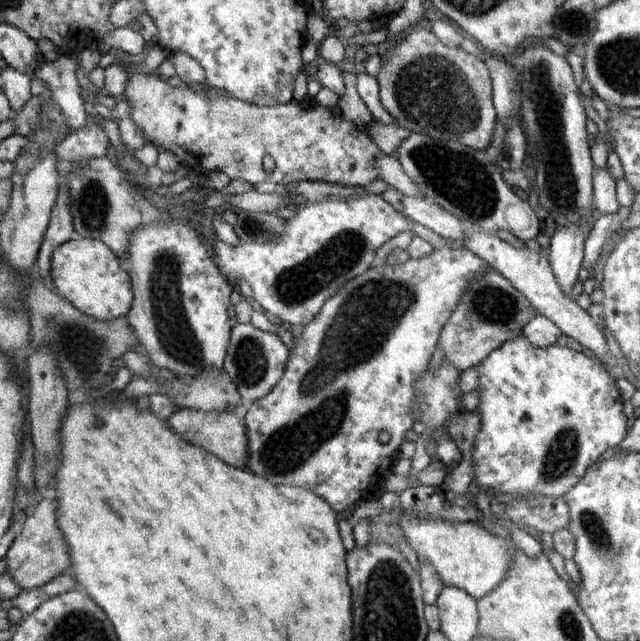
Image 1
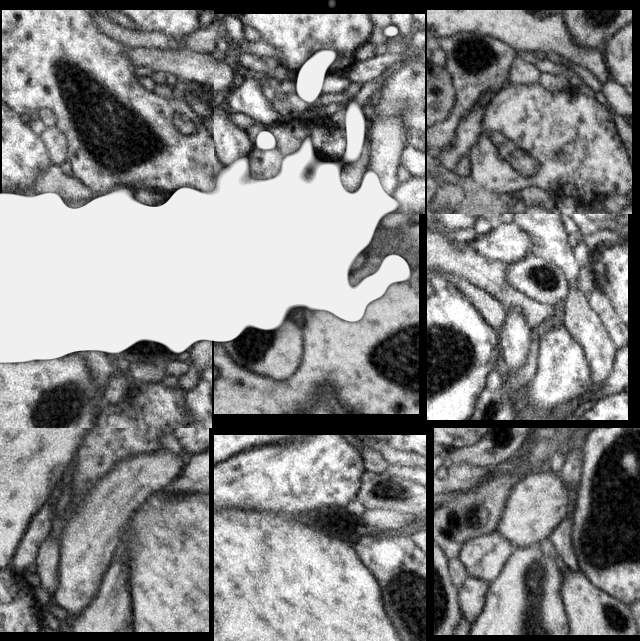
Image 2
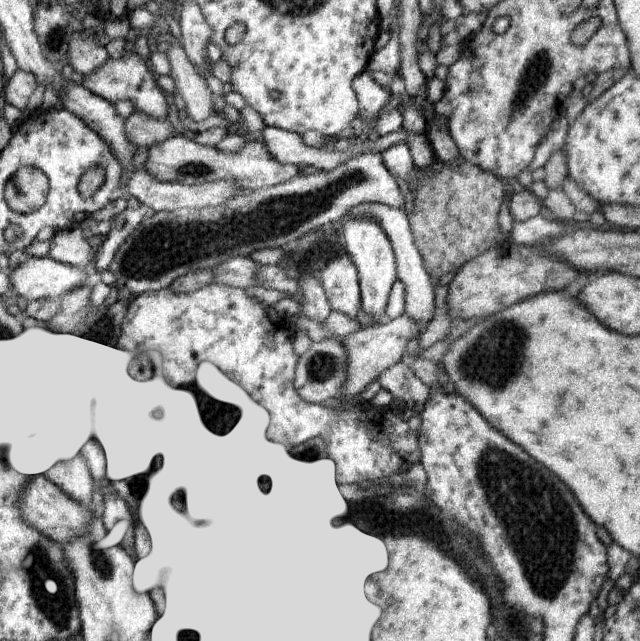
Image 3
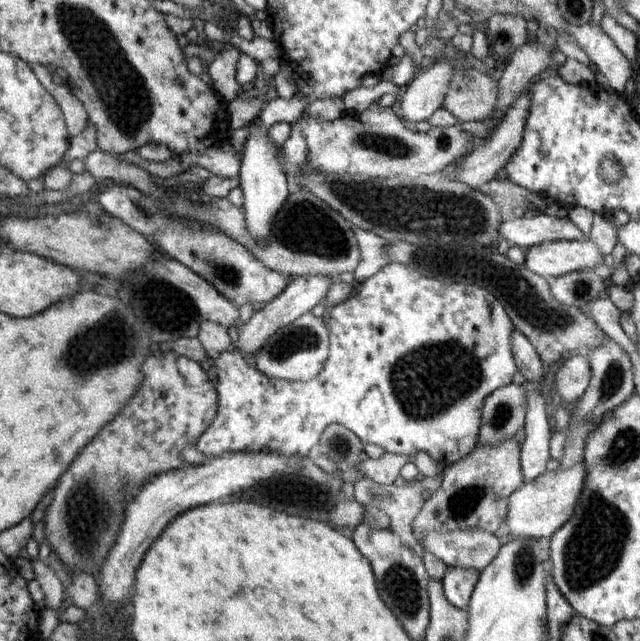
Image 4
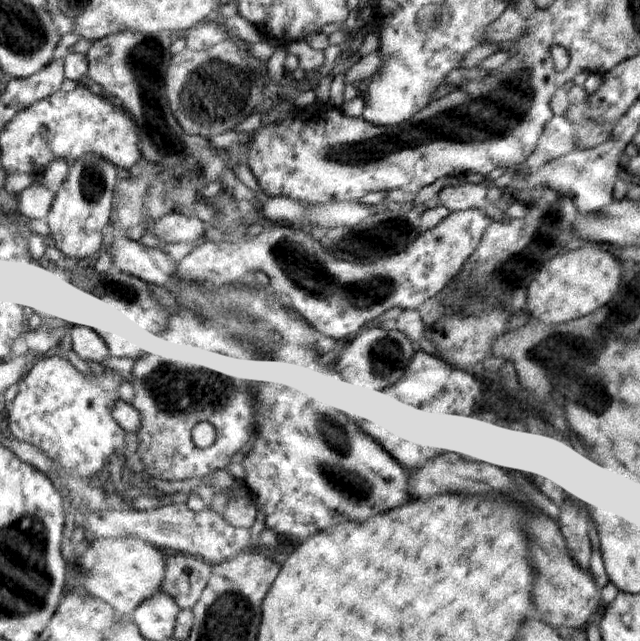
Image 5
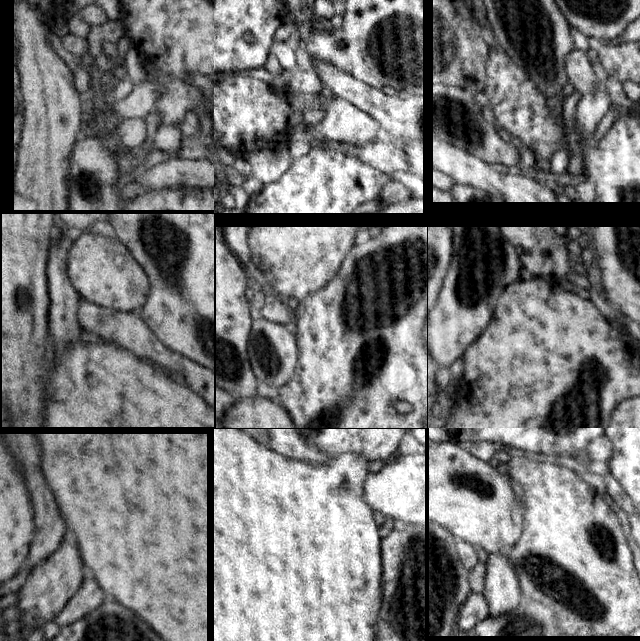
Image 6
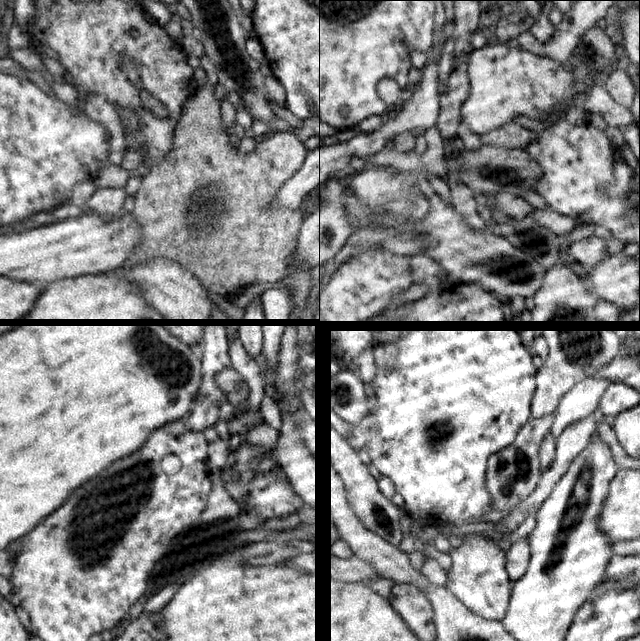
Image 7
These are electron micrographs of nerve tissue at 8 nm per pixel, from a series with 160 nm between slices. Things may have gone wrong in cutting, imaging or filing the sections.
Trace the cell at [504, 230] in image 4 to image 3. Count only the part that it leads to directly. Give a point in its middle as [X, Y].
[70, 247]

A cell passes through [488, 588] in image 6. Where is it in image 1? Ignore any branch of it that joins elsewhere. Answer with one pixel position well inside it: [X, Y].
[458, 609]

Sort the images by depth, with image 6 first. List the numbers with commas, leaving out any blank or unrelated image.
6, 1, 5, 2, 4, 3, 7

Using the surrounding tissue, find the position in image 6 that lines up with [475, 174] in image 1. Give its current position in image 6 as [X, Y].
[468, 115]

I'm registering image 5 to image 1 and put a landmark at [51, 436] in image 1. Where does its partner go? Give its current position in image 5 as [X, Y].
[586, 447]

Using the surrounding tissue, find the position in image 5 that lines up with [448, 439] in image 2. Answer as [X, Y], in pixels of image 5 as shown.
[187, 477]

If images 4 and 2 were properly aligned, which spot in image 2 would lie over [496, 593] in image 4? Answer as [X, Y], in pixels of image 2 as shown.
[513, 584]

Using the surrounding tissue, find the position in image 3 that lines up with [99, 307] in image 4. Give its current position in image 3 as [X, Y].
[534, 327]

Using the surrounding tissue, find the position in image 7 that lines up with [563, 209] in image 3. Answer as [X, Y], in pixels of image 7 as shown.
[75, 207]

